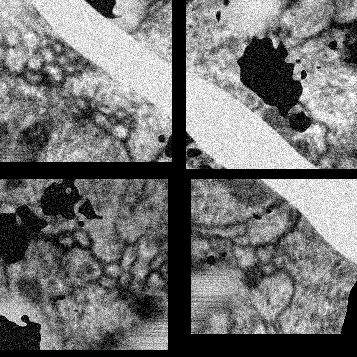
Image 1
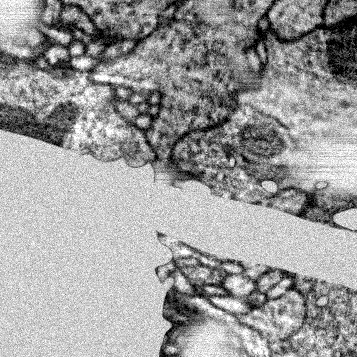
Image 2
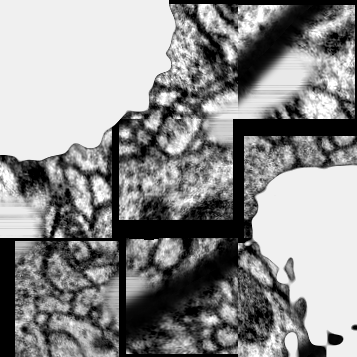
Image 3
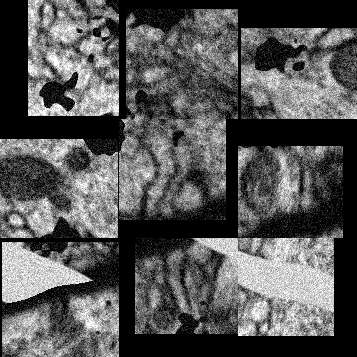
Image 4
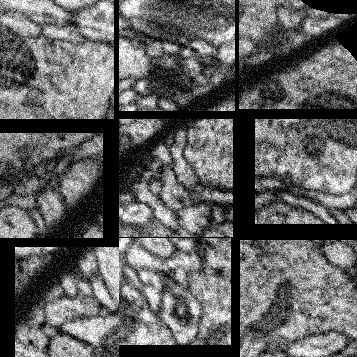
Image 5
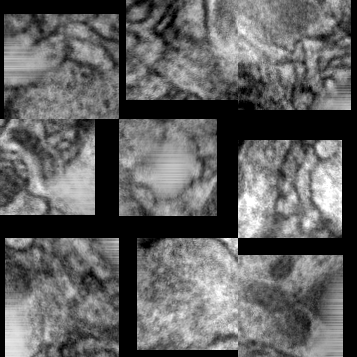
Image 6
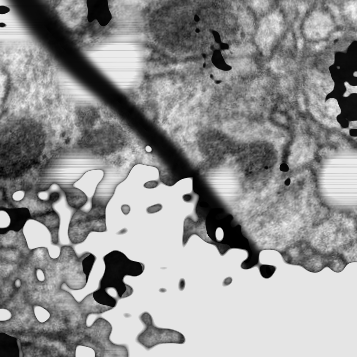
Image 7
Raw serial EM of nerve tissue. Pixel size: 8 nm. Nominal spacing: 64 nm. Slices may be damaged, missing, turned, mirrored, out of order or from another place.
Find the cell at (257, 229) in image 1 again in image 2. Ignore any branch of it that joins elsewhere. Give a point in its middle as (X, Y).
(287, 206)

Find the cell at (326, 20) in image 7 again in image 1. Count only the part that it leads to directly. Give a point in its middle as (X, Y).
(353, 5)

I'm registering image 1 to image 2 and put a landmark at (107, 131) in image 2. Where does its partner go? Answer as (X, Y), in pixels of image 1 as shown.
(85, 144)

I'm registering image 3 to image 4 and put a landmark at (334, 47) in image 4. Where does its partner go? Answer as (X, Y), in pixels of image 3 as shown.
(259, 279)

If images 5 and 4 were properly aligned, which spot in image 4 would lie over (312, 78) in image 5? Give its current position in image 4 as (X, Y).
(43, 146)

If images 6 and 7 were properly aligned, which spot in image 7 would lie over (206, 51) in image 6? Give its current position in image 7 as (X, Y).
(277, 203)

